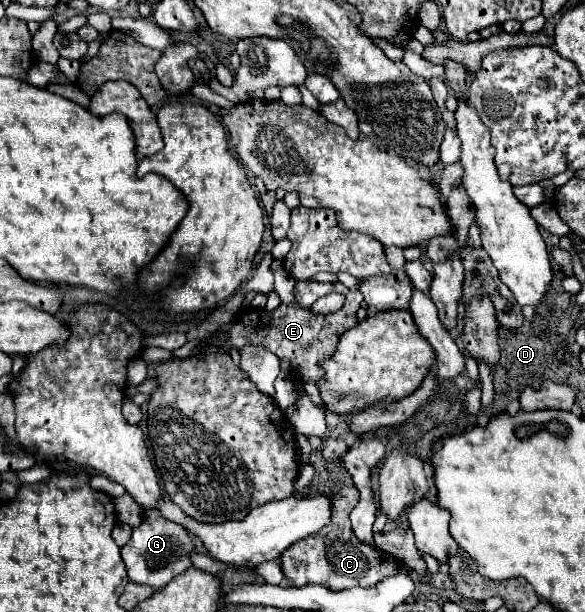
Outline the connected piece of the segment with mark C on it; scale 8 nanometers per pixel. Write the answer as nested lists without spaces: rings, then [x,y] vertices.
[[[339,485],[337,489],[331,491],[331,499],[333,499],[331,523],[325,525],[319,533],[315,533],[315,537],[307,537],[307,541],[299,541],[291,549],[287,549],[287,553],[283,553],[281,565],[285,577],[297,587],[315,583],[333,591],[377,585],[383,577],[391,575],[397,569],[397,561],[377,547],[363,545],[353,535],[349,525],[349,513],[359,501],[359,491],[355,487]]]

